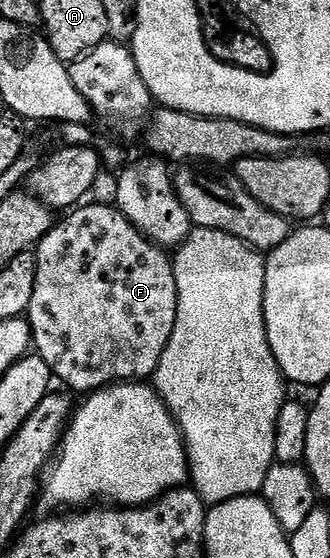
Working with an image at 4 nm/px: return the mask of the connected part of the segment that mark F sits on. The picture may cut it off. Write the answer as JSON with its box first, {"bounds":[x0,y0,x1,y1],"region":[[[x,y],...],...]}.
{"bounds":[28,205,178,396],"region":[[[81,205],[67,215],[65,222],[57,221],[51,232],[35,247],[36,279],[34,280],[34,296],[30,296],[28,323],[32,325],[32,340],[34,350],[52,370],[53,379],[58,383],[65,382],[69,391],[77,390],[80,396],[87,396],[95,391],[103,390],[118,382],[139,382],[148,380],[155,375],[158,364],[162,360],[162,352],[166,352],[166,344],[170,344],[170,336],[174,332],[174,320],[178,312],[178,292],[176,277],[172,271],[173,259],[163,254],[165,252],[151,239],[141,234],[140,230],[127,219],[127,216],[115,205],[88,206]]]}

